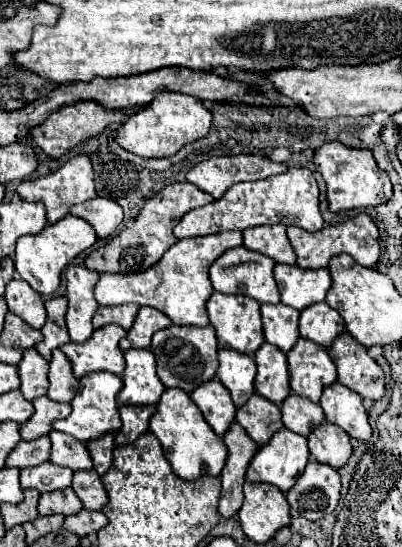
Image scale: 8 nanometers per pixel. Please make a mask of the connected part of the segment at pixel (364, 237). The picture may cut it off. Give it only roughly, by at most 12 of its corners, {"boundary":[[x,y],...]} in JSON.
{"boundary":[[360,213],[316,233],[288,227],[302,269],[338,253],[374,267],[380,231]]}

